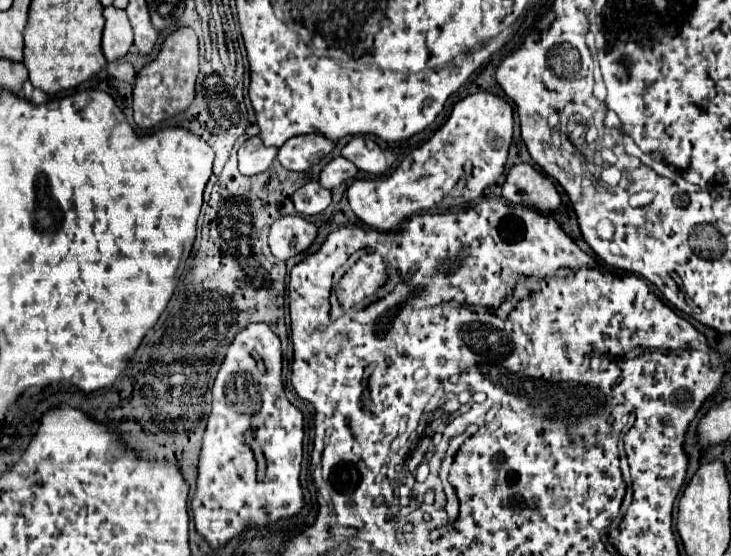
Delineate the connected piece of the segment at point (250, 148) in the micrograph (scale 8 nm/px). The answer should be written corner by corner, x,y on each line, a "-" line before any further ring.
258,137
248,139
240,149
238,149
238,167
242,175
258,175
264,173
272,161
276,159
278,149
276,147
264,147
264,143
260,143

